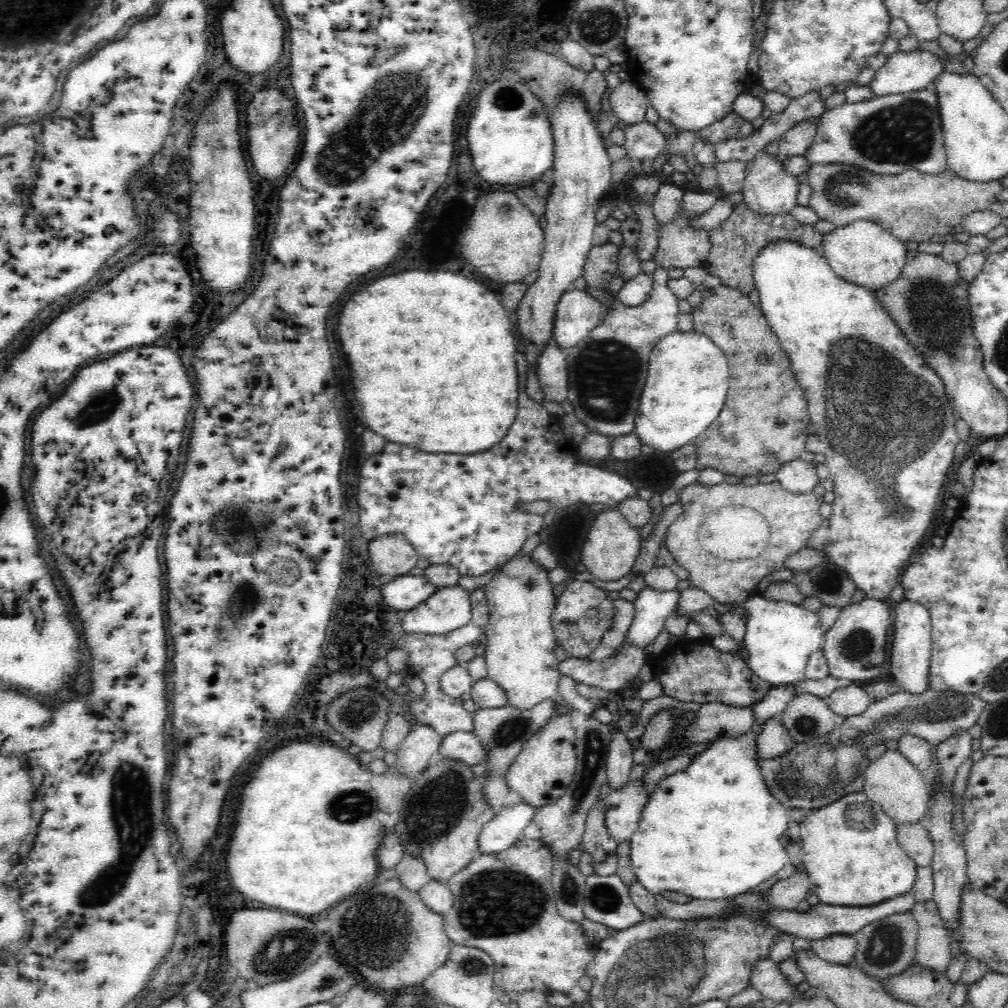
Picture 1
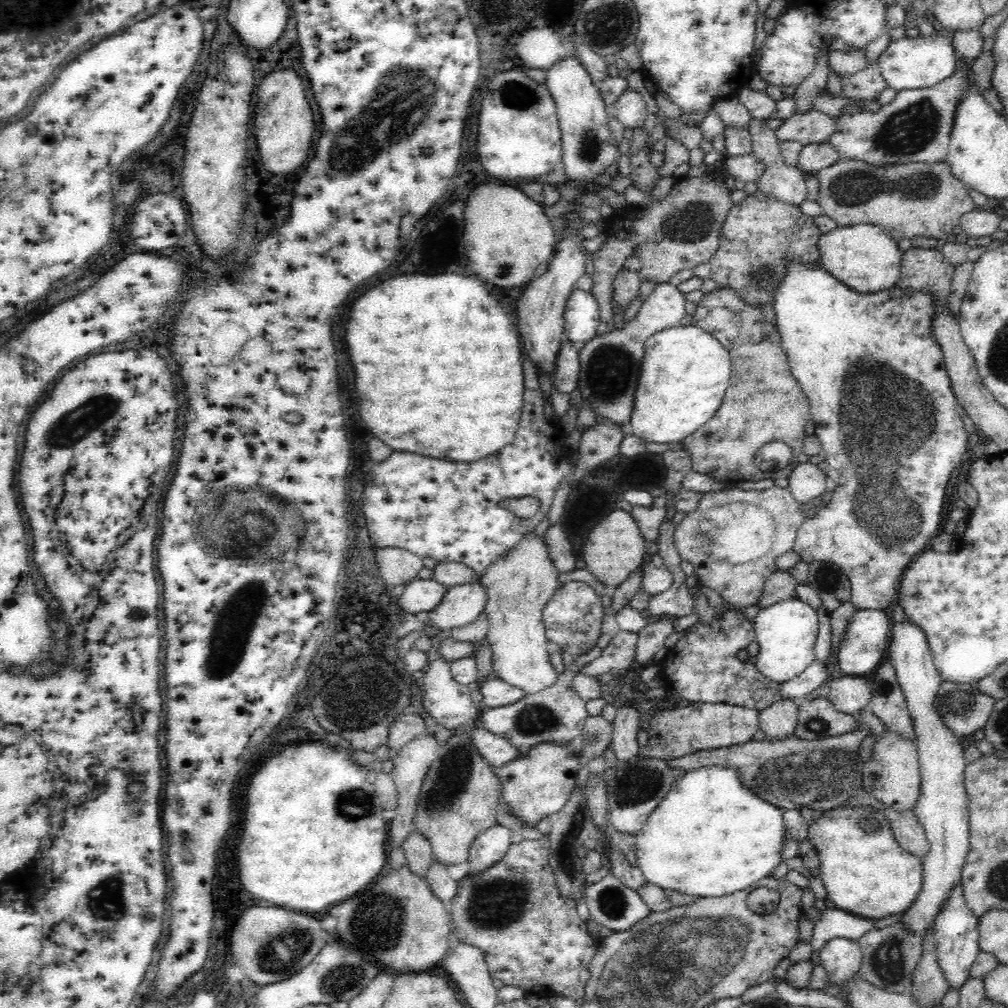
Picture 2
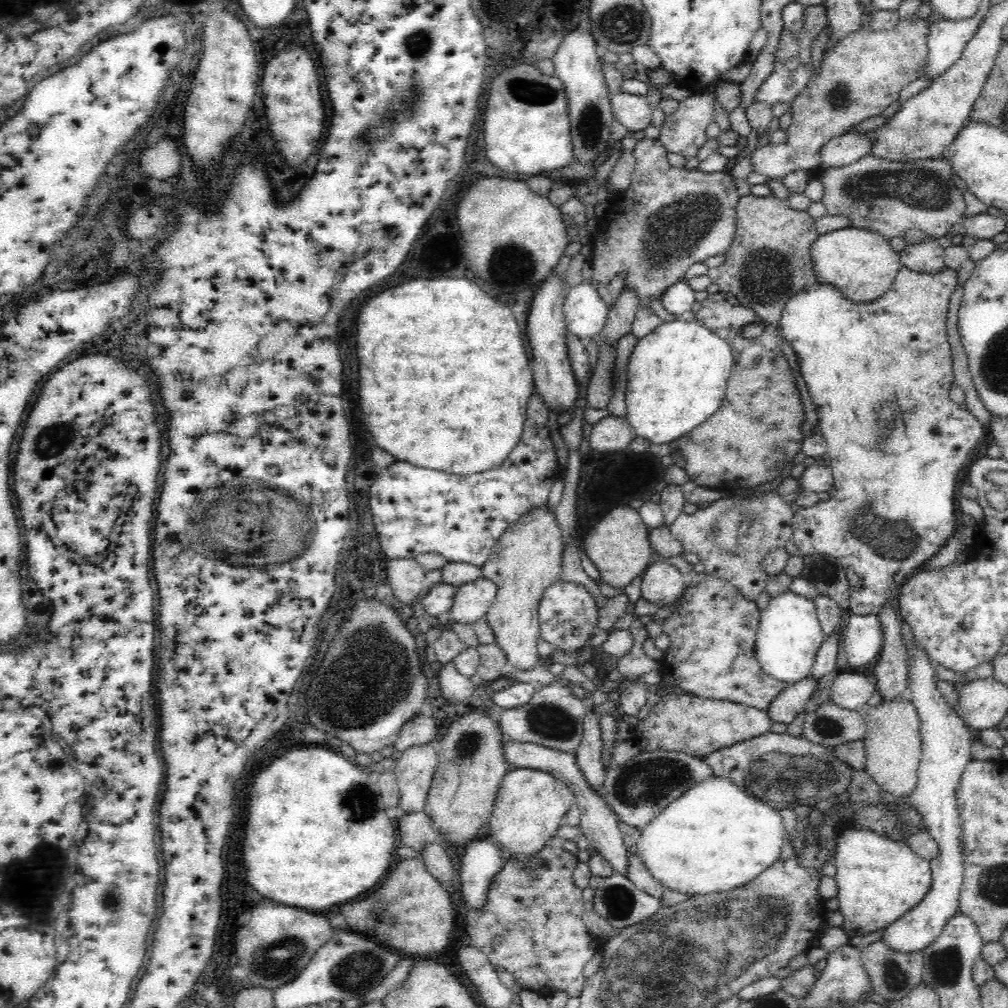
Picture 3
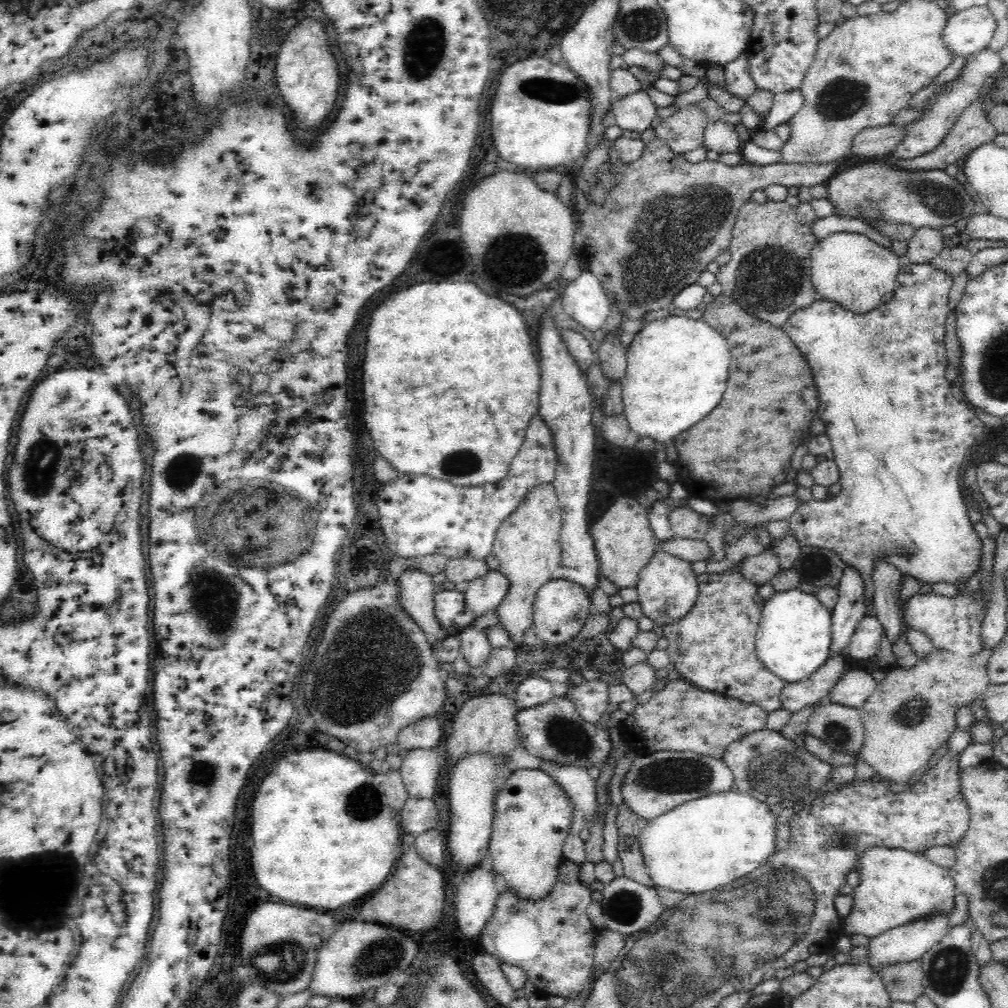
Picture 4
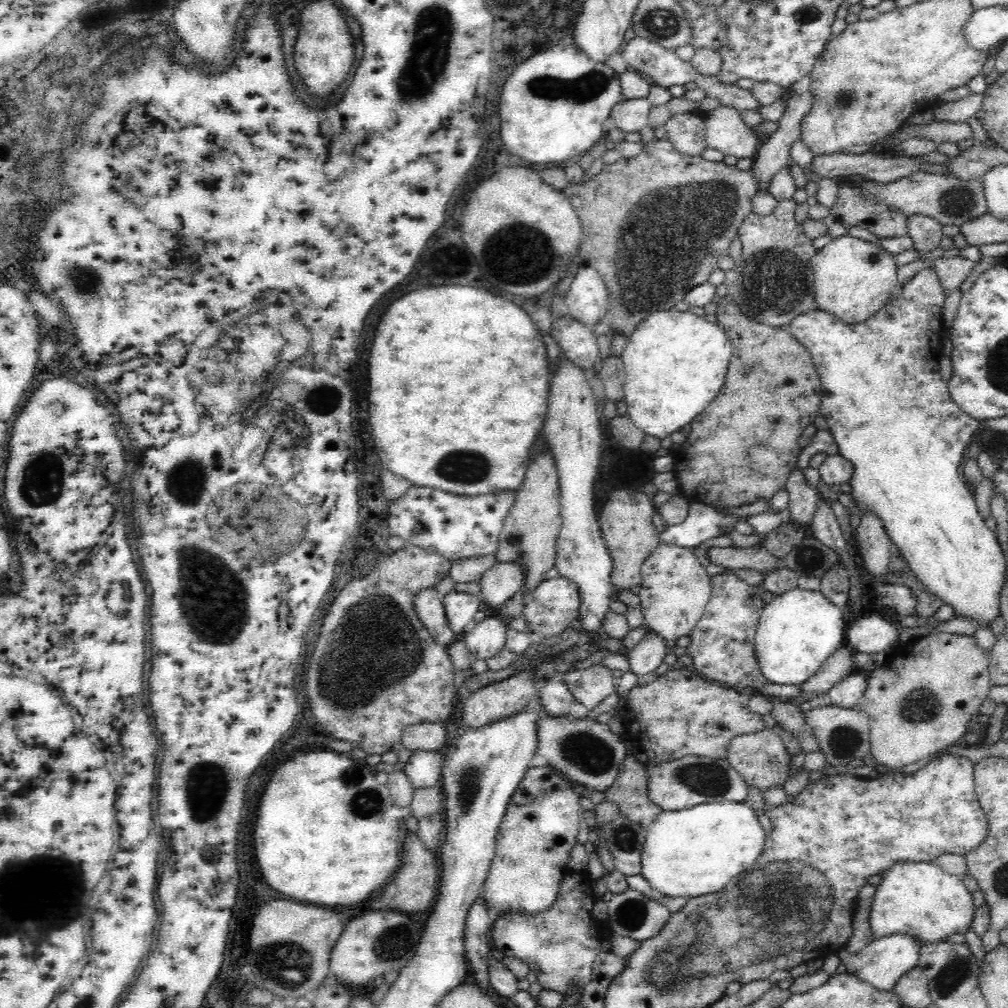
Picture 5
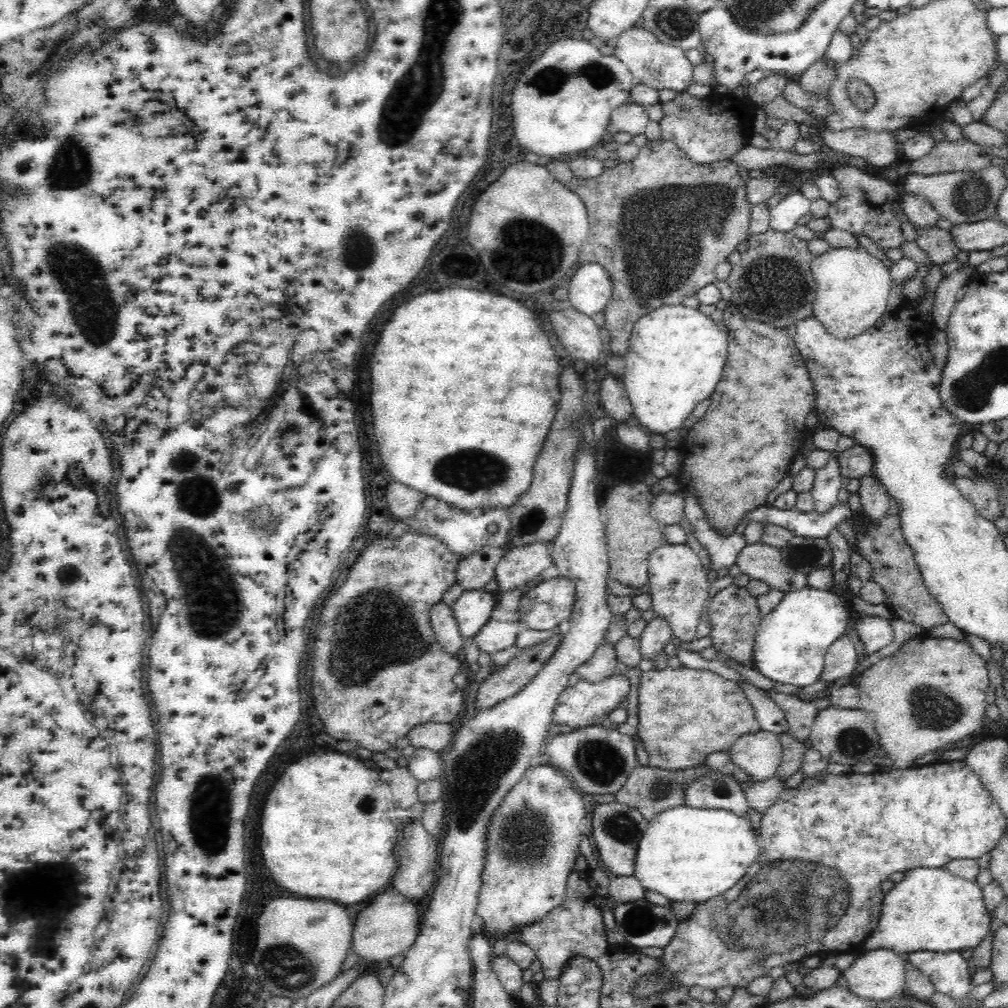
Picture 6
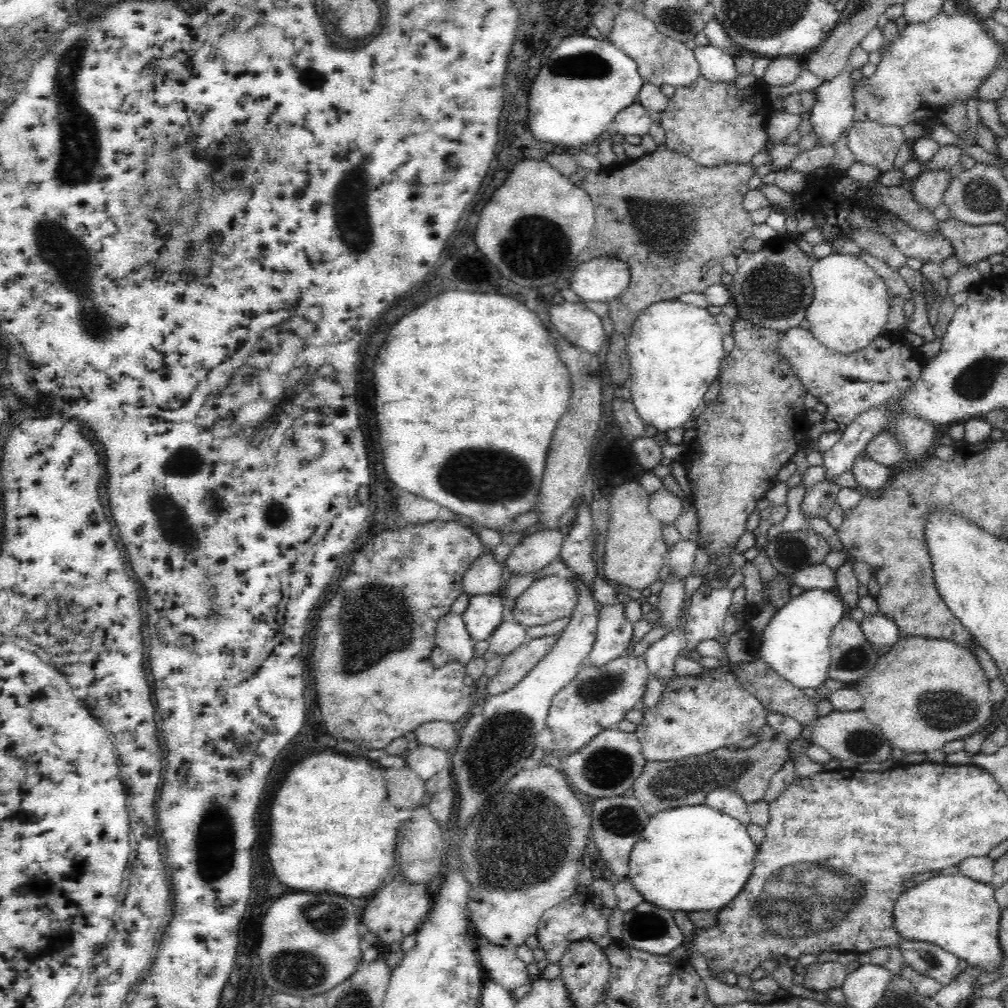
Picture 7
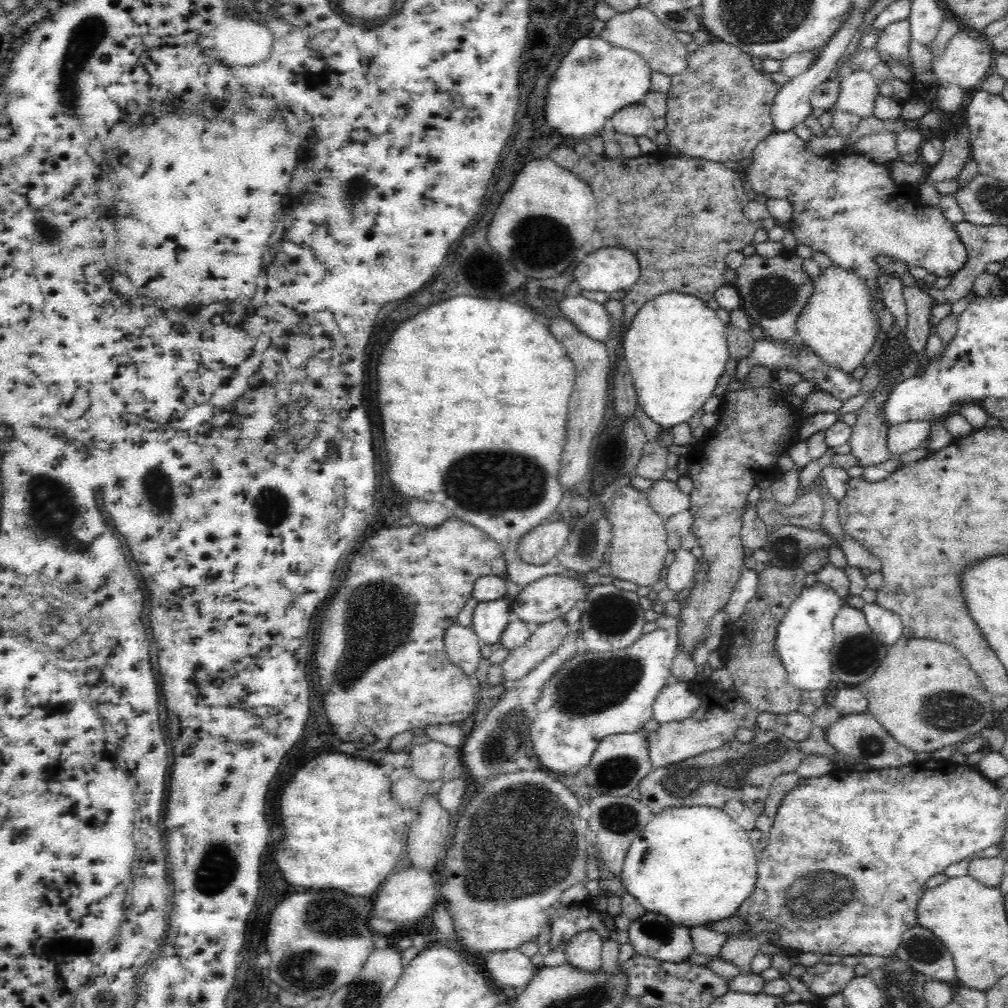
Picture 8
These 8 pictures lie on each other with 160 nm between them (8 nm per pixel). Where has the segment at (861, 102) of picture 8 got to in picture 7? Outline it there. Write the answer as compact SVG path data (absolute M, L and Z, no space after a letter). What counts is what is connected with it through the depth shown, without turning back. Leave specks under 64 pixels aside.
M843 70L832 80L823 81L813 94L815 102L809 110L809 121L819 146L834 146L839 136L855 121L852 77Z

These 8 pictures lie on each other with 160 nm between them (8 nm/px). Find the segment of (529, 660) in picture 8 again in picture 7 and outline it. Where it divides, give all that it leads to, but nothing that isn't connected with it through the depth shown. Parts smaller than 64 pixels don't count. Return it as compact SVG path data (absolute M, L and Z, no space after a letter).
M556 635L533 638L503 655L502 666L488 678L486 696L499 695L516 686L548 654L557 640Z

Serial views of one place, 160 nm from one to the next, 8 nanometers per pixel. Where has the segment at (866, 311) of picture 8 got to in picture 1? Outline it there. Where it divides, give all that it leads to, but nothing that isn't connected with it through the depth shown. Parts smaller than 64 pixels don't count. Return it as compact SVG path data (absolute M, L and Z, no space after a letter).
M854 221L835 227L823 234L820 250L837 275L874 291L900 276L909 252L904 242L872 221Z

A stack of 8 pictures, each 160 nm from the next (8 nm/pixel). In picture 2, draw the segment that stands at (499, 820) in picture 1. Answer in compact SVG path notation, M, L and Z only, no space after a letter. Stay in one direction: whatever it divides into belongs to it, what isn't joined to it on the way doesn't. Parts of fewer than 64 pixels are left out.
M497 823L482 832L469 850L470 873L480 873L497 864L513 844L512 830Z

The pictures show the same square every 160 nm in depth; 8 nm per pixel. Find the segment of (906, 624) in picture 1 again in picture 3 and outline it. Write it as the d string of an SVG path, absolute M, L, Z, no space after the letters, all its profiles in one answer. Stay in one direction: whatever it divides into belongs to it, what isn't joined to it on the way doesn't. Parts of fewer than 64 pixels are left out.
M914 642L911 648L906 648L906 667L908 667L907 696L912 701L918 719L920 719L920 760L919 773L916 788L905 797L898 798L903 805L912 807L922 818L926 832L938 846L938 856L934 856L929 862L932 876L932 886L926 892L926 896L903 914L898 920L889 924L885 929L884 941L890 948L898 952L916 952L926 949L942 932L948 919L952 918L959 910L959 896L964 878L964 831L962 831L962 821L960 821L960 811L958 811L958 800L956 791L960 782L960 777L964 772L964 767L971 761L970 746L972 744L972 734L969 726L954 713L954 709L944 700L942 693L938 690L936 680L938 679L935 666L929 658L925 648Z

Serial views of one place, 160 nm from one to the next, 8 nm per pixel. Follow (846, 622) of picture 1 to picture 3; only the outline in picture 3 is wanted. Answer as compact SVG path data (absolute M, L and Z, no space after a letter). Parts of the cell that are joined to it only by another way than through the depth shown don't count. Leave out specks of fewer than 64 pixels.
M877 614L850 615L843 644L851 670L875 662L883 643L883 630Z

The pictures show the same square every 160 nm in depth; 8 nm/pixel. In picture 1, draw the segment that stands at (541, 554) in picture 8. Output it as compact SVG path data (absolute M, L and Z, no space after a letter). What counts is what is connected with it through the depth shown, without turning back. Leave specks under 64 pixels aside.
M458 585L439 588L419 606L406 610L406 616L398 622L398 628L406 633L443 635L470 622L470 609L470 593L467 590Z

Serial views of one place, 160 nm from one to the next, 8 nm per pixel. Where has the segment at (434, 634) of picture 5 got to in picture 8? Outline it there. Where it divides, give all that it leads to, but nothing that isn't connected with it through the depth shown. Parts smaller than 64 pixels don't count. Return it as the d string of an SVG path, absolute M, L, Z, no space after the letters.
M454 622L444 632L444 650L452 664L459 666L467 675L475 674L480 662L481 644L471 626Z

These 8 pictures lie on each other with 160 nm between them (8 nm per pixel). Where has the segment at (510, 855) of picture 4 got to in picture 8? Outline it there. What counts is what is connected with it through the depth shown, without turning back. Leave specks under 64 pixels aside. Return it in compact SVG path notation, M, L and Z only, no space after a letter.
M540 766L531 767L528 769L519 769L515 772L508 772L506 774L496 775L490 779L482 788L478 788L476 795L470 804L466 806L466 810L458 818L456 828L456 836L450 844L450 848L445 852L444 873L446 873L446 880L439 883L439 892L437 898L442 898L448 902L447 907L449 913L453 918L453 925L455 932L459 936L459 942L464 944L470 951L488 954L495 951L515 950L521 944L532 940L534 936L540 934L542 925L546 923L545 911L550 908L555 902L561 901L561 894L571 886L578 882L588 882L586 870L586 838L585 833L588 832L589 824L587 820L580 817L581 804L578 802L578 797L570 792L570 788L566 787L564 783L558 778L554 778L550 774L550 770L546 770Z

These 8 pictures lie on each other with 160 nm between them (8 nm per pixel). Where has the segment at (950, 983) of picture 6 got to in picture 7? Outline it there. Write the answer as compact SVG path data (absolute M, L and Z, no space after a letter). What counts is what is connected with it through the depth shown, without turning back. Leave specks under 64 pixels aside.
M901 942L900 950L905 964L917 970L920 974L934 978L941 985L950 984L961 971L957 957L934 944L928 942Z

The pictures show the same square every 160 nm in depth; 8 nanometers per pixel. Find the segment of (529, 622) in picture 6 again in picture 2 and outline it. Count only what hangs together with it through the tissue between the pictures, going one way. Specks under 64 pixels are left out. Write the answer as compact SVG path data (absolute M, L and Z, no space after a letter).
M580 580L570 581L559 587L543 610L548 640L555 642L563 652L575 656L586 654L596 647L596 641L601 637L602 618L606 612L600 597L601 594L598 595L588 583Z

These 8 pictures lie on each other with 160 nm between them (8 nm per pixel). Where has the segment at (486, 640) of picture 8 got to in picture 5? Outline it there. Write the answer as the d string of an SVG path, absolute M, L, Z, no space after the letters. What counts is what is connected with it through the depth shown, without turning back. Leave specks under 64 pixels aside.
M452 591L444 594L441 601L450 628L460 638L462 632L473 624L474 614L478 612L481 600L477 595Z

